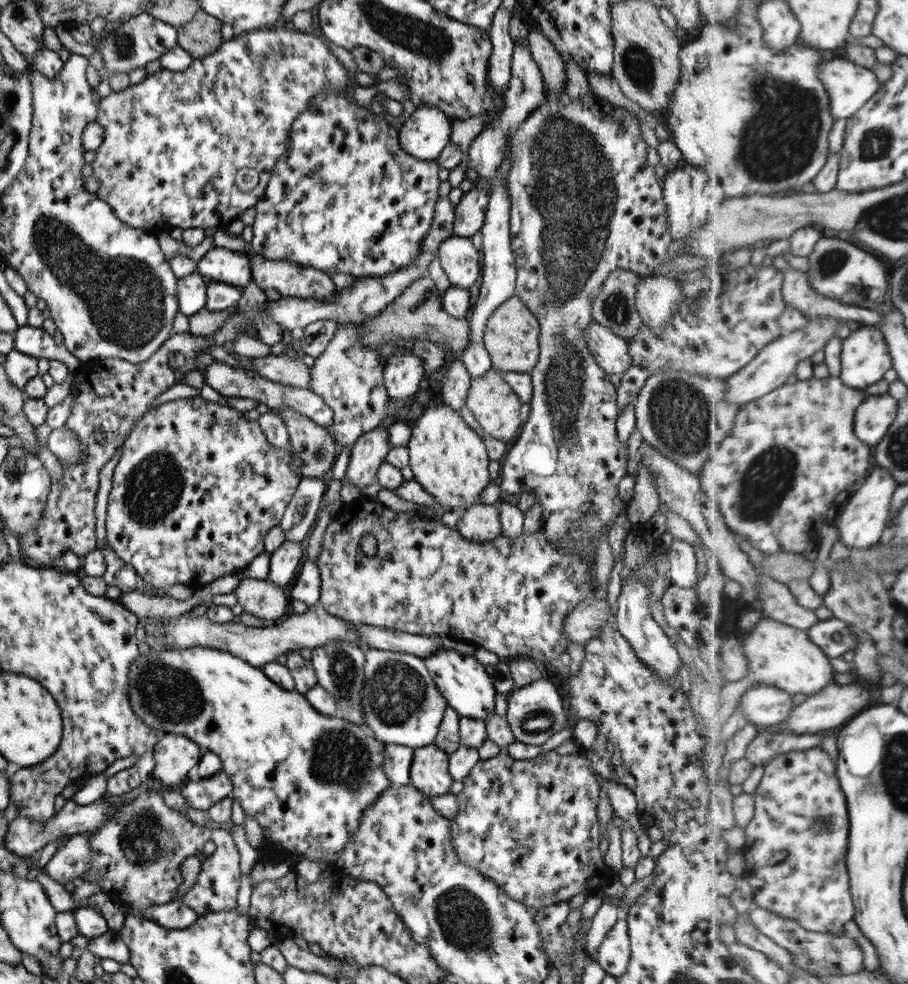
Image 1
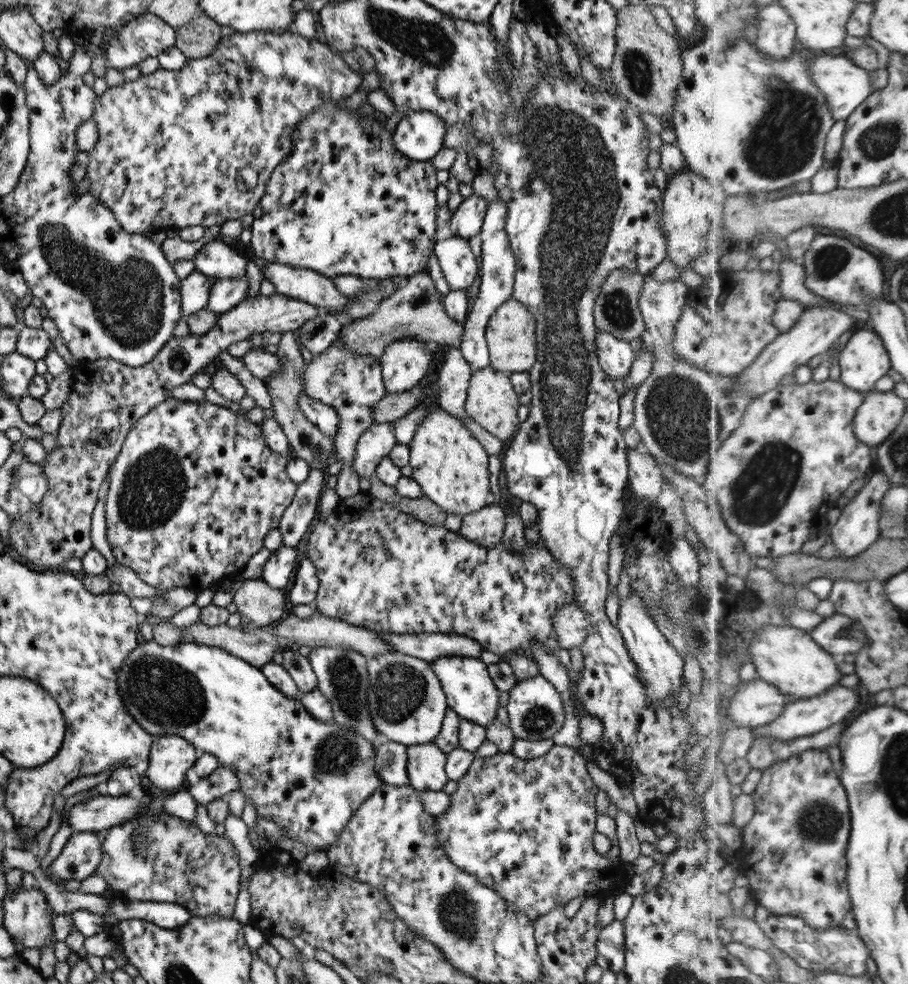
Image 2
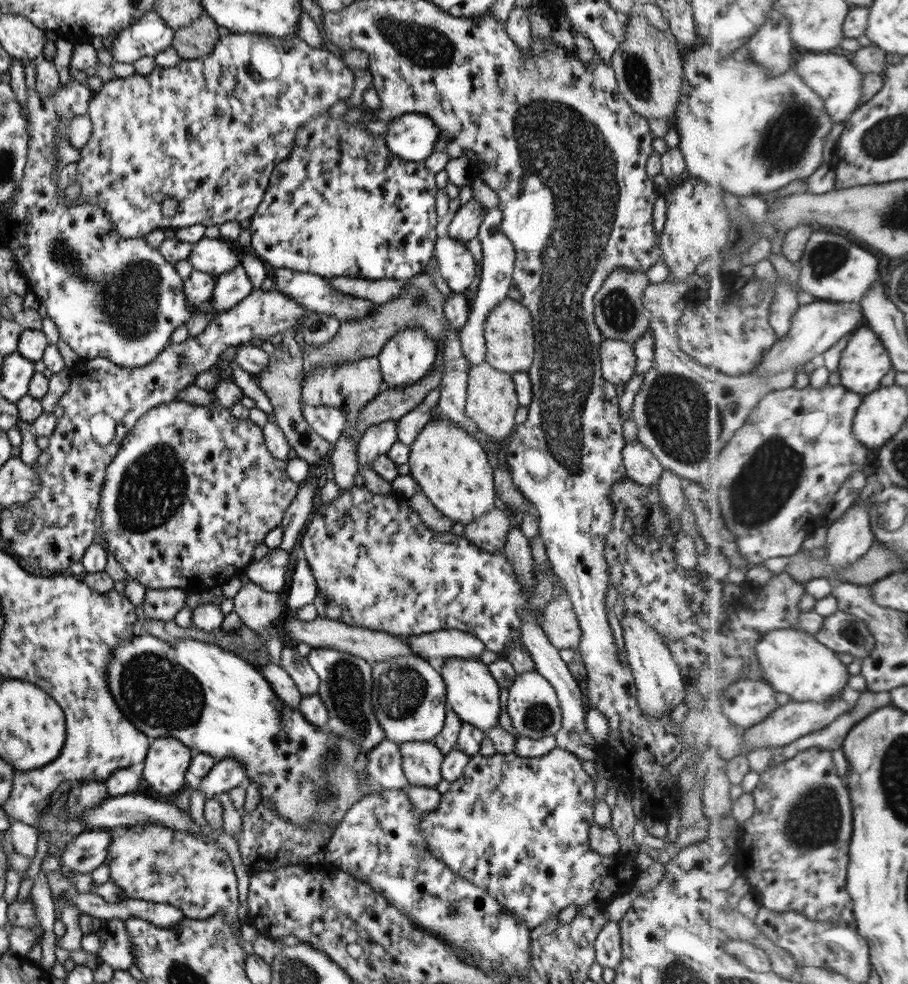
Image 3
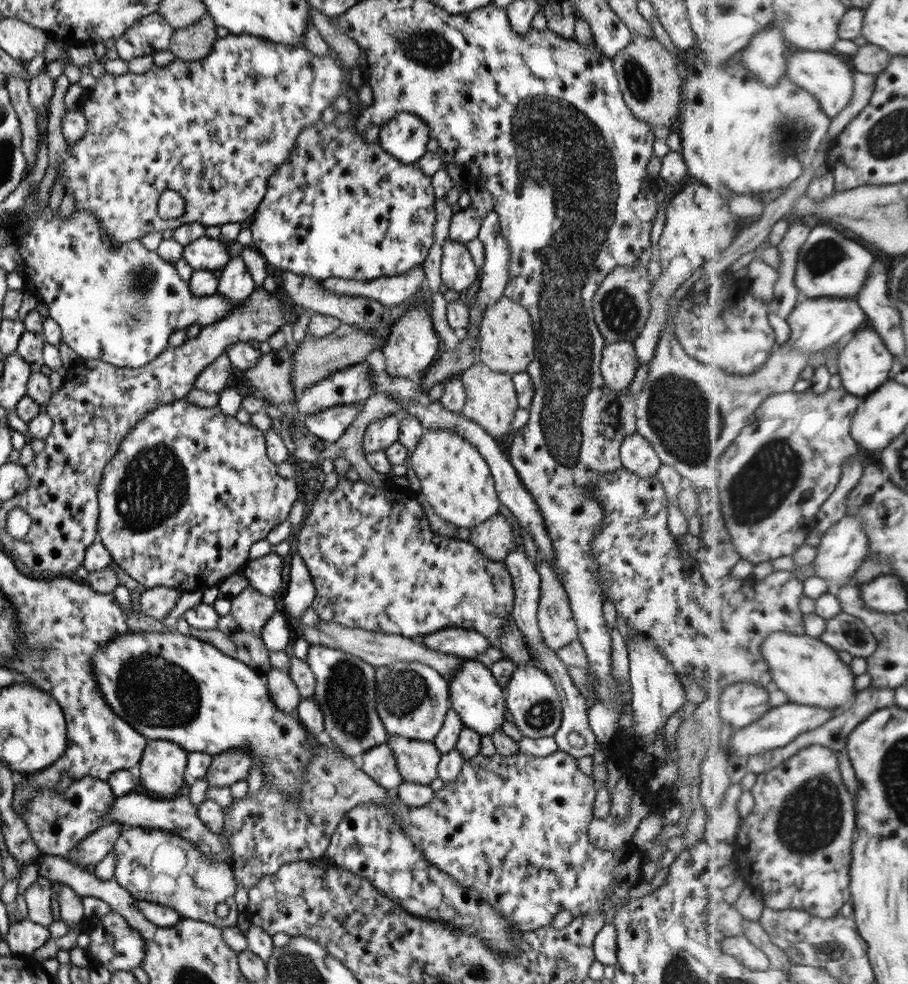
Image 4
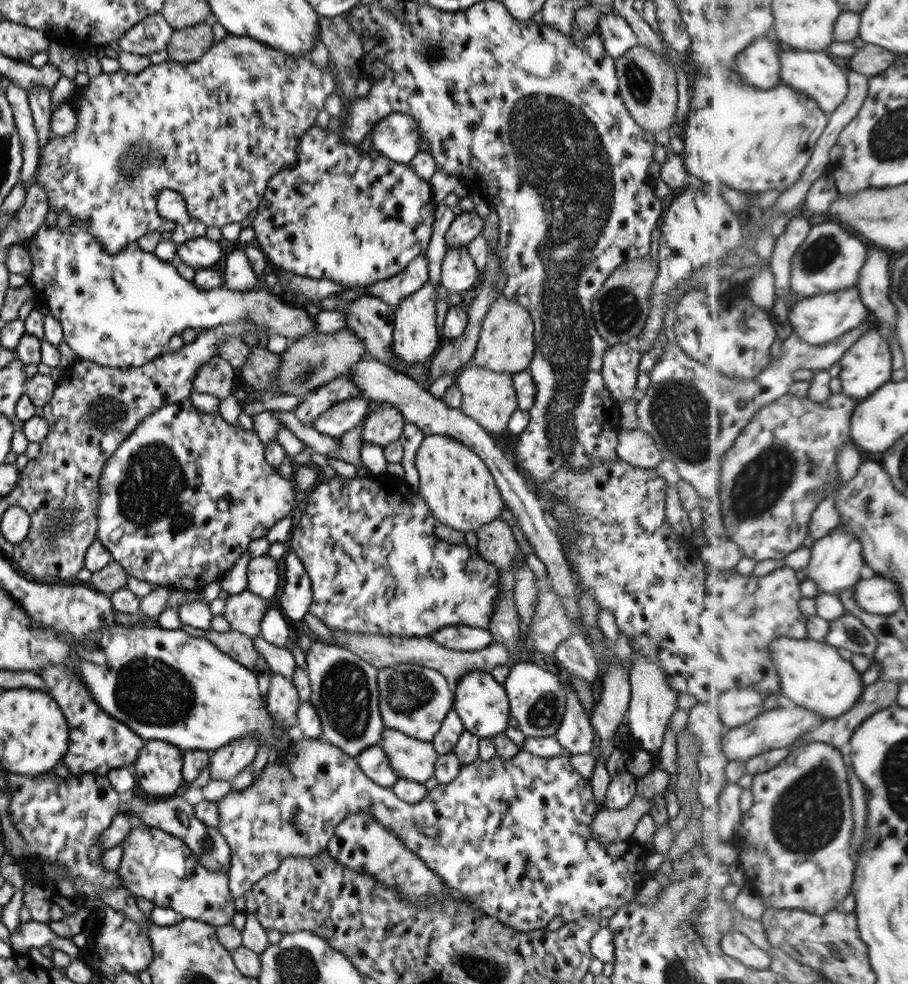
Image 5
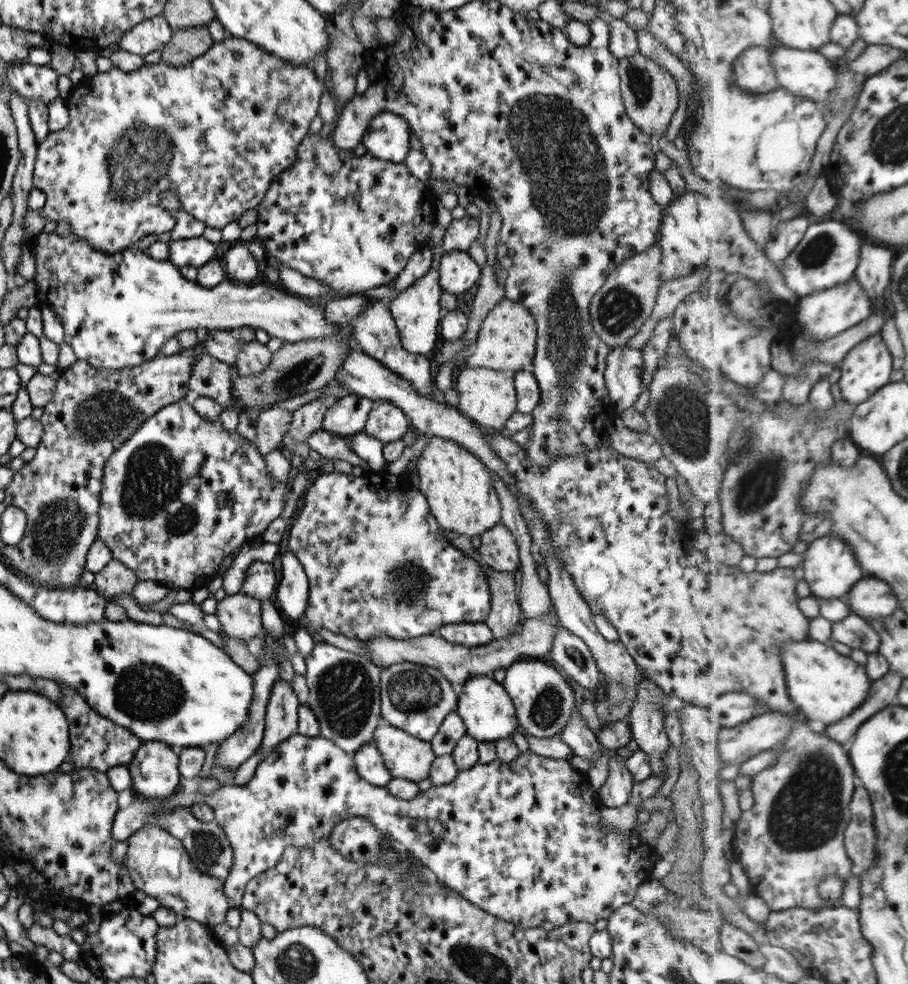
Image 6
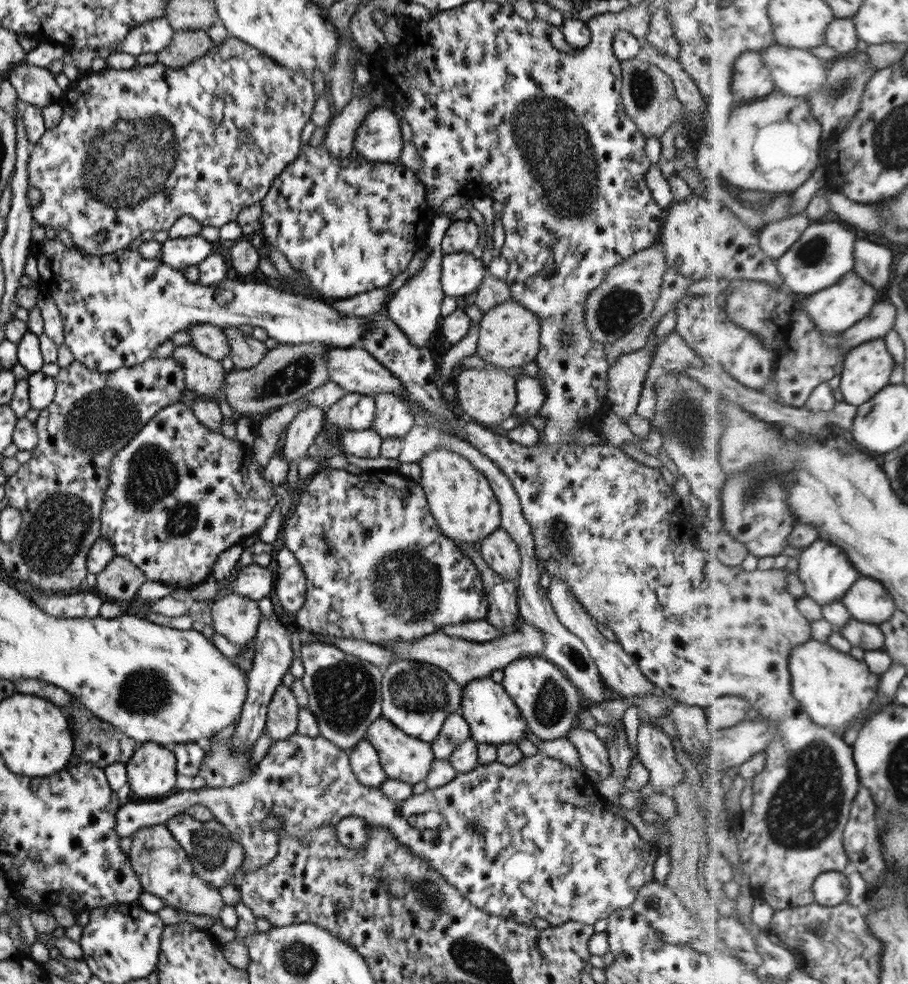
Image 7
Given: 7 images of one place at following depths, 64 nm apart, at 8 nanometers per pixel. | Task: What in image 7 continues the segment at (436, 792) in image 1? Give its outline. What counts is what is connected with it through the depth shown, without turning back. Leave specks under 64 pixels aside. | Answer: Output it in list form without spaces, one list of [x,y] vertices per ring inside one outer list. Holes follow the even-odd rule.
[[[382,716],[366,730],[365,739],[376,749],[380,757],[380,764],[390,779],[414,785],[422,782],[428,776],[431,764],[435,759],[431,743],[412,738]]]

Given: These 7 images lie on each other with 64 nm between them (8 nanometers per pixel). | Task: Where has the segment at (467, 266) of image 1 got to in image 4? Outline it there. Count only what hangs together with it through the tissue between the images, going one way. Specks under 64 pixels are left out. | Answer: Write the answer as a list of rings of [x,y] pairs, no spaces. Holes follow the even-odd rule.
[[[446,240],[442,245],[441,282],[450,290],[468,290],[478,278],[472,256],[466,245]]]

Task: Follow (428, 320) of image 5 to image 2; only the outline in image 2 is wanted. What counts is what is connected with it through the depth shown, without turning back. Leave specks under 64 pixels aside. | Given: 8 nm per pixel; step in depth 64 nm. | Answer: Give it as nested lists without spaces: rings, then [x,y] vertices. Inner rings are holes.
[[[402,337],[391,342],[378,359],[387,392],[401,393],[424,379],[432,364],[433,352],[424,341]]]

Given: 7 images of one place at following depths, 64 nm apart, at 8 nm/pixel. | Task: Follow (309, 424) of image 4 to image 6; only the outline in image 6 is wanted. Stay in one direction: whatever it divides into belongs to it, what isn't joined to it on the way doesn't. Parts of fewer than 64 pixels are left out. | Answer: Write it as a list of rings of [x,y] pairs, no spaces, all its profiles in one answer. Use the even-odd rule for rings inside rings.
[[[355,393],[348,394],[327,408],[320,429],[338,436],[362,432],[367,425],[372,407],[372,399]]]

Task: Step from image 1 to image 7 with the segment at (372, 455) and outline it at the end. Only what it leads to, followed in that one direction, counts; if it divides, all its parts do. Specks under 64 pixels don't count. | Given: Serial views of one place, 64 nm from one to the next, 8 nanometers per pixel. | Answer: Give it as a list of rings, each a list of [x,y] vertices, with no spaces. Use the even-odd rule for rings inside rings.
[[[394,393],[375,396],[376,418],[372,429],[384,439],[402,438],[417,421],[406,401]]]

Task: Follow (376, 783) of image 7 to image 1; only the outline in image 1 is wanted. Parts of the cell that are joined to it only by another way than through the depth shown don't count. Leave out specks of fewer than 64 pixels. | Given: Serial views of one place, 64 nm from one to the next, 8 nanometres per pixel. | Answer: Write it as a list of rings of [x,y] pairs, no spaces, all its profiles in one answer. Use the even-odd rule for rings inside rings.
[[[385,744],[382,768],[394,785],[410,785],[410,767],[412,766],[413,748],[399,744]]]

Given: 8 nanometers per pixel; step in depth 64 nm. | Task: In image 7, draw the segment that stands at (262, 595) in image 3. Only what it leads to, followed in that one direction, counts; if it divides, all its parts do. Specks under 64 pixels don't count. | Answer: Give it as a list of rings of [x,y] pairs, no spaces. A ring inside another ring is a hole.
[[[223,593],[210,606],[213,629],[233,645],[253,642],[262,620],[258,602],[238,594]]]

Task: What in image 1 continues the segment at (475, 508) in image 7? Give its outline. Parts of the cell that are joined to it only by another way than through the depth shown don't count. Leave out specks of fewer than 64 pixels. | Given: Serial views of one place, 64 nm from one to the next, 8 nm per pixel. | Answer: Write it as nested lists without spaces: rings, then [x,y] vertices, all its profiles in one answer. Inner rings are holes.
[[[430,406],[414,422],[409,443],[409,464],[414,479],[439,504],[462,511],[477,502],[489,485],[489,456],[485,442],[453,408]]]

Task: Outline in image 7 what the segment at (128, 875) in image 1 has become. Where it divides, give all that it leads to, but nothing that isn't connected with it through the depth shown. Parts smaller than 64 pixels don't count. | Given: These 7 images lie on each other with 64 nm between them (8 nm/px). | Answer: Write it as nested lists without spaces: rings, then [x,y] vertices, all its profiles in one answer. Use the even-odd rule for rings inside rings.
[[[165,824],[146,826],[132,836],[131,849],[127,852],[130,865],[138,875],[143,892],[156,895],[165,902],[165,906],[174,907],[195,915],[210,915],[220,920],[218,914],[225,904],[221,892],[209,882],[202,880],[193,869],[184,848]]]

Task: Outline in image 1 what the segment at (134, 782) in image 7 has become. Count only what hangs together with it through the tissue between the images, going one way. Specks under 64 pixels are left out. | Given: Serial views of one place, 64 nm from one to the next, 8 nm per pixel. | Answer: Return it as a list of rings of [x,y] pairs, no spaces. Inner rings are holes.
[[[163,734],[153,746],[155,766],[151,772],[164,786],[179,788],[200,760],[200,746],[184,734]]]

